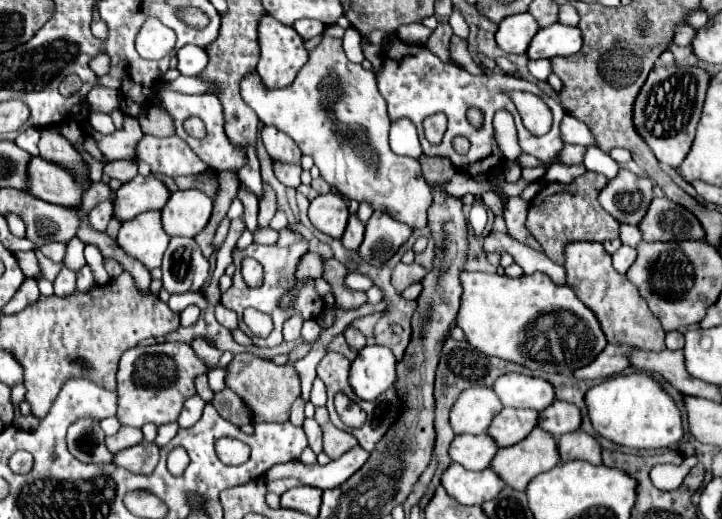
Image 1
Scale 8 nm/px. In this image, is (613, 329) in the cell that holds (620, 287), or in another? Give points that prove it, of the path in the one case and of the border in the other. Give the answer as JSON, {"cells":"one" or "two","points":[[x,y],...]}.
{"cells":"one","points":[[617,308]]}

